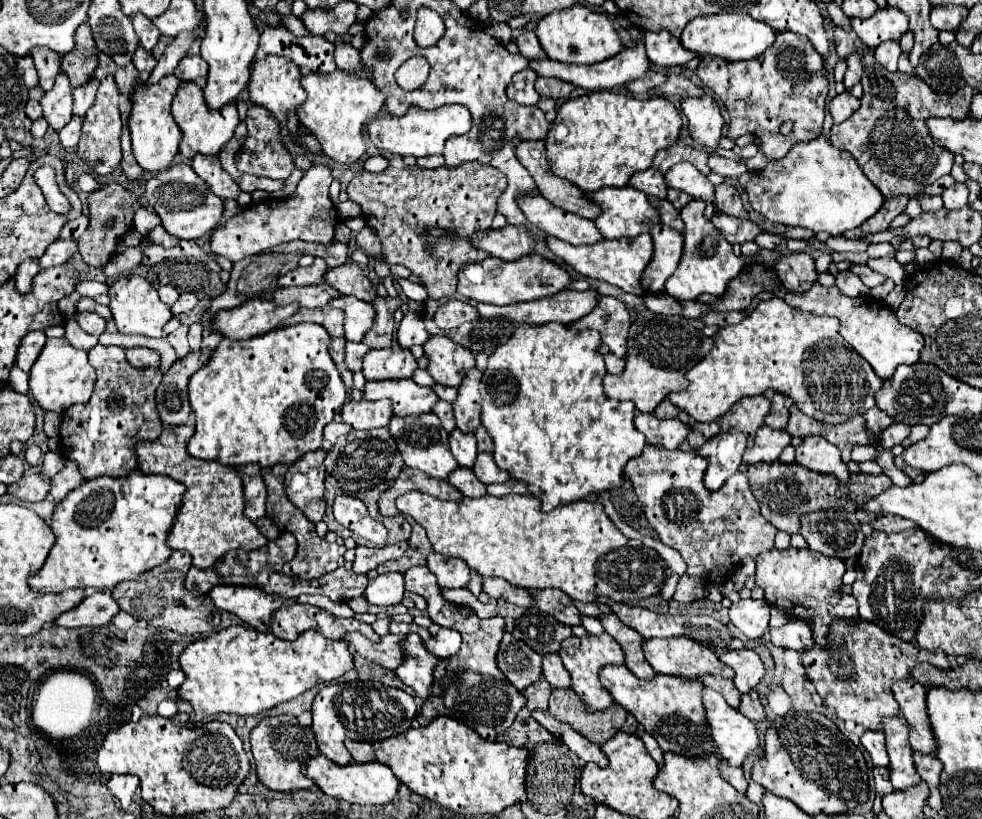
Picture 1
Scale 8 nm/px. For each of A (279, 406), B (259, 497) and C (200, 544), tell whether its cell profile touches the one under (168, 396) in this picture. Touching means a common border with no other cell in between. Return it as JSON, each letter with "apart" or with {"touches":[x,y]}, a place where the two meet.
{"A":{"touches":[192,375]},"B":"apart","C":{"touches":[176,424]}}

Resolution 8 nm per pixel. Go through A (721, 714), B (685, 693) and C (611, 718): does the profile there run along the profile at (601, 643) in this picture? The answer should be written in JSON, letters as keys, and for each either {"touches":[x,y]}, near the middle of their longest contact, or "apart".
{"A":"apart","B":{"touches":[602,683]},"C":{"touches":[585,705]}}

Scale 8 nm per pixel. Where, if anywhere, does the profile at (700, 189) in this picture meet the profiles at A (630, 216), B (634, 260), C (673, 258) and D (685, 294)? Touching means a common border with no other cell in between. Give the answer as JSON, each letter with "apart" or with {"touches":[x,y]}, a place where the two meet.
{"A":"apart","B":"apart","C":"apart","D":{"touches":[705,207]}}

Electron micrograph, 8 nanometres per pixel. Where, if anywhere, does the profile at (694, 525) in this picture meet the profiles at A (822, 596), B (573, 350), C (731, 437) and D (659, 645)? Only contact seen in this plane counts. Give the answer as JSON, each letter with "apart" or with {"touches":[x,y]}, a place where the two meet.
{"A":{"touches":[764,552]},"B":{"touches":[631,459]},"C":{"touches":[706,470]},"D":"apart"}

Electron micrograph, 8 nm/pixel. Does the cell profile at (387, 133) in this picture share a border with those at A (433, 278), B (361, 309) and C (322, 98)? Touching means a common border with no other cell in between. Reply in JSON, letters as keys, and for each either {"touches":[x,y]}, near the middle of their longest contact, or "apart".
{"A":{"touches":[392,153]},"B":"apart","C":{"touches":[367,124]}}

